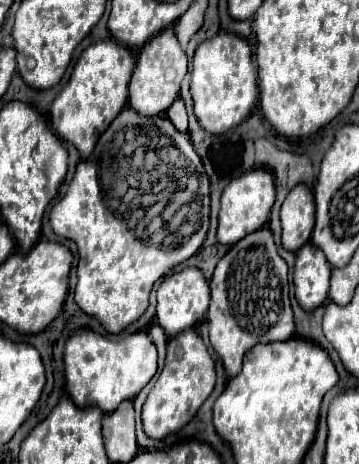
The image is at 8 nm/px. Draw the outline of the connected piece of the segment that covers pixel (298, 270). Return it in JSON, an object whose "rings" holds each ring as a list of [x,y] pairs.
{"rings":[[[307,242],[297,250],[293,284],[295,284],[295,298],[301,304],[301,308],[313,310],[327,300],[329,274],[331,266],[317,246]]]}

